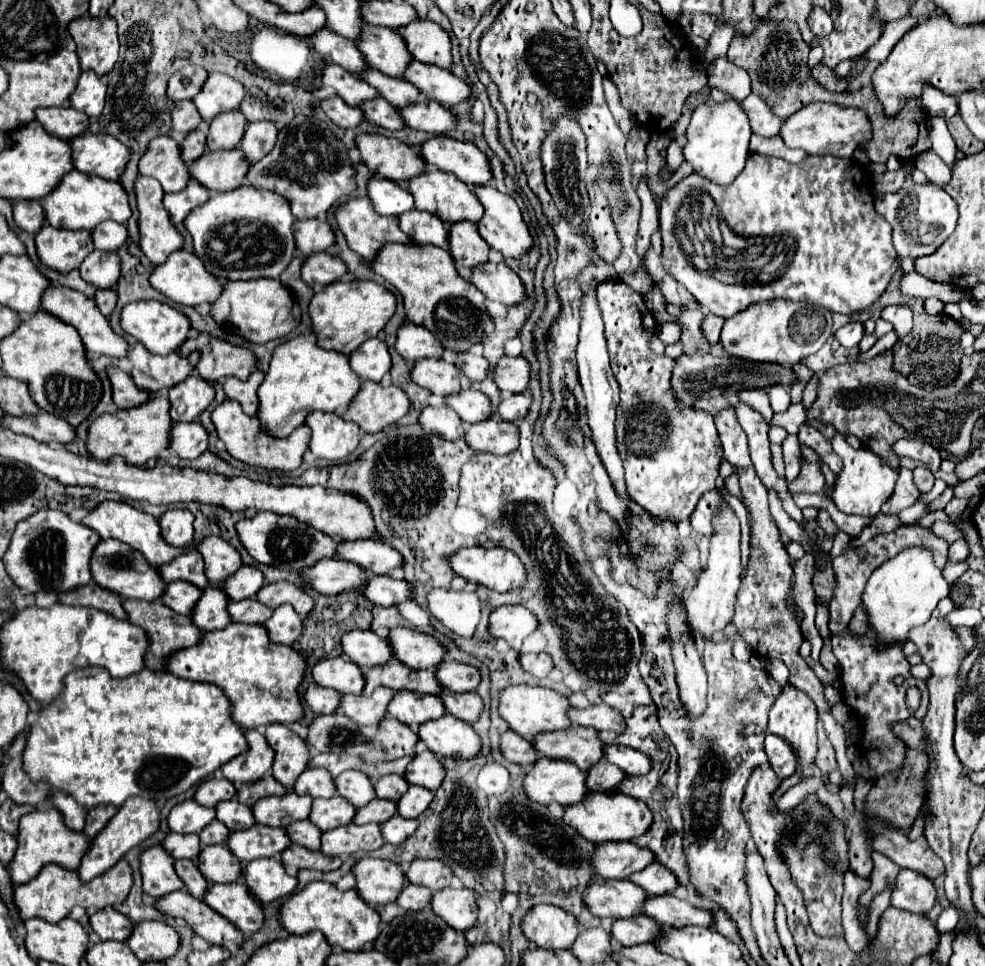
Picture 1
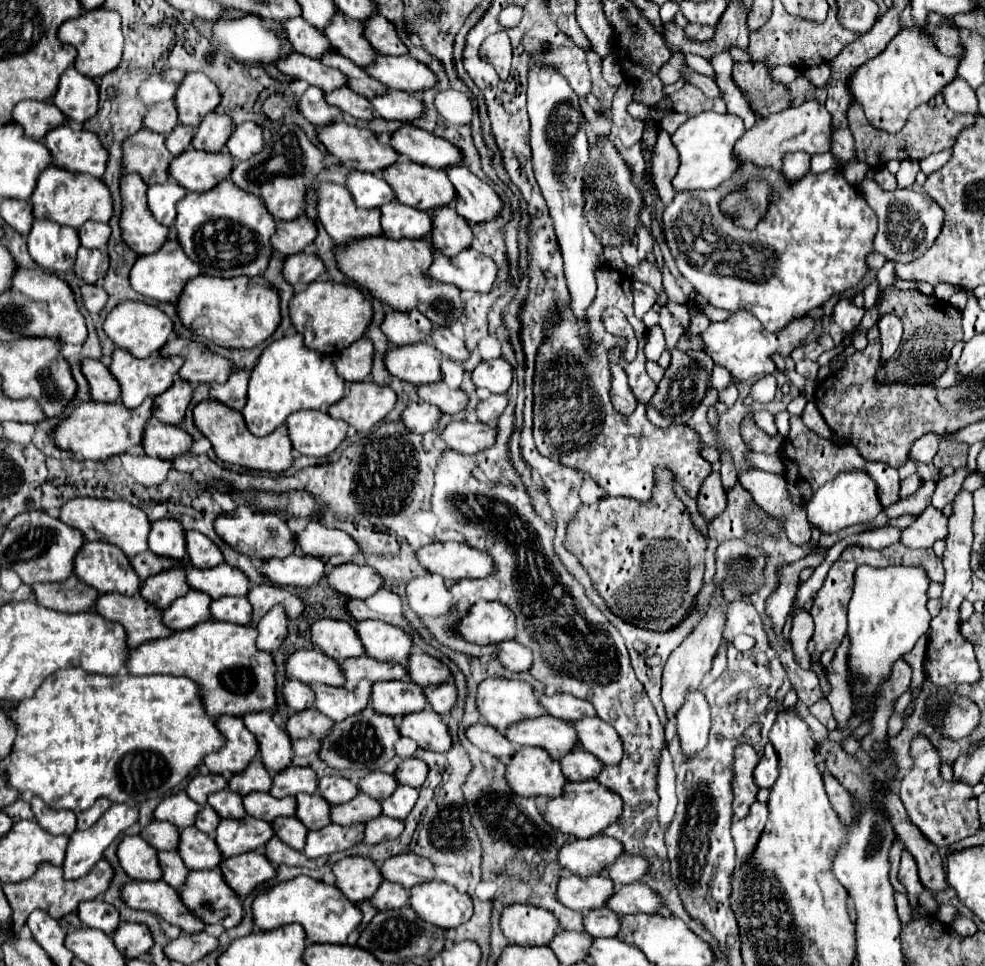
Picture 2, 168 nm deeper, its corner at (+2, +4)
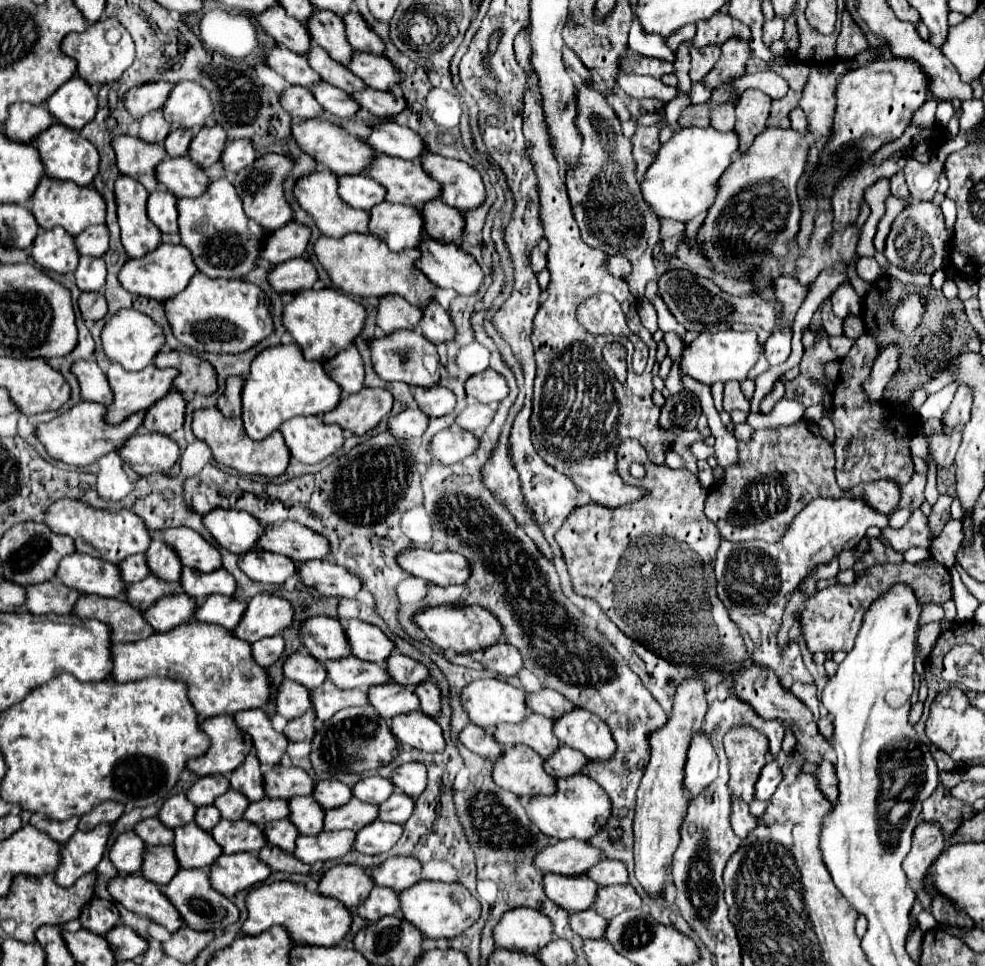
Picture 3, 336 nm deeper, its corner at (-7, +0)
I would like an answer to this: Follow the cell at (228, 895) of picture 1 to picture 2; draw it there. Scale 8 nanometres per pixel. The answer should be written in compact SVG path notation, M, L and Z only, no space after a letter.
M218 868L214 870L190 870L186 882L178 888L178 896L182 904L204 924L222 924L224 928L234 928L242 920L242 902L236 892L224 882Z

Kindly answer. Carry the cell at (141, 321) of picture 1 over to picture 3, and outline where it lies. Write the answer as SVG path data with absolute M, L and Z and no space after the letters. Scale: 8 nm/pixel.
M123 310L123 312L117 312L105 324L101 340L103 340L103 350L111 362L119 362L127 370L141 370L153 364L155 356L165 344L165 334L163 334L163 328L149 316L143 316L143 312Z

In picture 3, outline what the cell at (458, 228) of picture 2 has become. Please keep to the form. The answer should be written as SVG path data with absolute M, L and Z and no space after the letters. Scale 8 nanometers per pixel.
M433 200L423 206L423 220L427 234L435 240L447 244L463 244L465 218L457 208L443 204L443 200Z

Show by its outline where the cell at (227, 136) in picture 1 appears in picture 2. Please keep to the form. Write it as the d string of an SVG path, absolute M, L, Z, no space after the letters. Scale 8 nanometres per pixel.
M212 112L200 122L192 138L192 146L204 152L222 152L226 140L230 138L230 132L232 132L230 116Z

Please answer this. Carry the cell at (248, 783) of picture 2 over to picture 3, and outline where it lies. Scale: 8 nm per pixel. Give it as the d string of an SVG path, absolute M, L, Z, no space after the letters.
M251 752L247 760L241 764L241 768L237 768L231 774L231 788L245 794L249 802L265 798L265 782L263 782L263 774L259 770L259 760L255 752Z

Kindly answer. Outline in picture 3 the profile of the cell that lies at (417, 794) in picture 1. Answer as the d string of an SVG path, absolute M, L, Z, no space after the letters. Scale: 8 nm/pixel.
M395 790L389 800L379 804L379 818L395 824L405 824L415 810L415 800L411 796L405 796L403 792Z

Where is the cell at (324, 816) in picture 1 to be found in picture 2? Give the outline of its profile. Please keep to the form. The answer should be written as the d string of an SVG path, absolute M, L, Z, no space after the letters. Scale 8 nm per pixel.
M296 794L296 818L308 830L322 830L330 824L330 804L316 794Z

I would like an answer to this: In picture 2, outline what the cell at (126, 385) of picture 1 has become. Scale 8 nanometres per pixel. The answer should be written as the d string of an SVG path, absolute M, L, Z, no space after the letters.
M82 358L82 374L88 380L90 396L96 402L118 402L118 382L110 376L110 370L92 358Z

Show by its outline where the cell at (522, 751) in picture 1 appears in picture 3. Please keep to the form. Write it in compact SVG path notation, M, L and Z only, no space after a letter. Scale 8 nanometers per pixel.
M467 724L463 728L463 732L459 734L459 740L475 754L489 758L491 762L497 762L499 756L503 754L503 746L495 740L495 736L491 732L487 732L485 728L479 728L475 724Z

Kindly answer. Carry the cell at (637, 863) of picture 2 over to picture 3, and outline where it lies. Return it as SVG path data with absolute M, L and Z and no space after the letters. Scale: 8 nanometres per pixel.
M605 858L603 862L599 862L597 866L593 866L587 876L591 880L595 880L599 886L611 886L611 884L627 884L629 882L629 874L627 874L627 866L619 860L609 860Z

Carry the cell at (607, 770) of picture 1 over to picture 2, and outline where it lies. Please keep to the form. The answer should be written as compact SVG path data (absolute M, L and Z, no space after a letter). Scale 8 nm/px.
M572 748L564 758L560 758L560 768L566 780L570 782L582 782L596 778L602 770L602 764L598 764L596 756L590 756L590 752L582 748Z

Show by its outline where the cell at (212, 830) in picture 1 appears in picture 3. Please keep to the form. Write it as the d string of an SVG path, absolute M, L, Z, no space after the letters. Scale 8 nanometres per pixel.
M215 806L199 808L197 814L195 814L195 824L199 828L203 828L205 832L211 832L219 820L221 820L221 814L219 814L219 810Z

